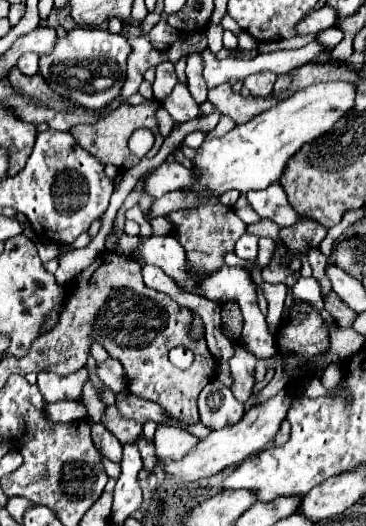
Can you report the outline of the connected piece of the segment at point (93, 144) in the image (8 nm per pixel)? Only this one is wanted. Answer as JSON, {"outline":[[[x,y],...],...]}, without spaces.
{"outline":[[[144,102],[140,106],[130,106],[130,104],[120,104],[116,110],[112,110],[104,120],[100,120],[98,124],[78,124],[74,128],[70,128],[70,134],[76,138],[76,142],[80,146],[84,146],[90,154],[94,154],[96,158],[100,158],[104,164],[118,164],[120,162],[136,162],[134,154],[128,152],[126,148],[126,142],[130,138],[130,134],[138,128],[150,128],[154,136],[156,136],[156,142],[154,142],[153,147],[148,152],[148,158],[155,156],[162,146],[162,138],[160,132],[158,131],[158,124],[156,124],[156,118],[154,118],[154,110],[156,110],[158,102]]]}

